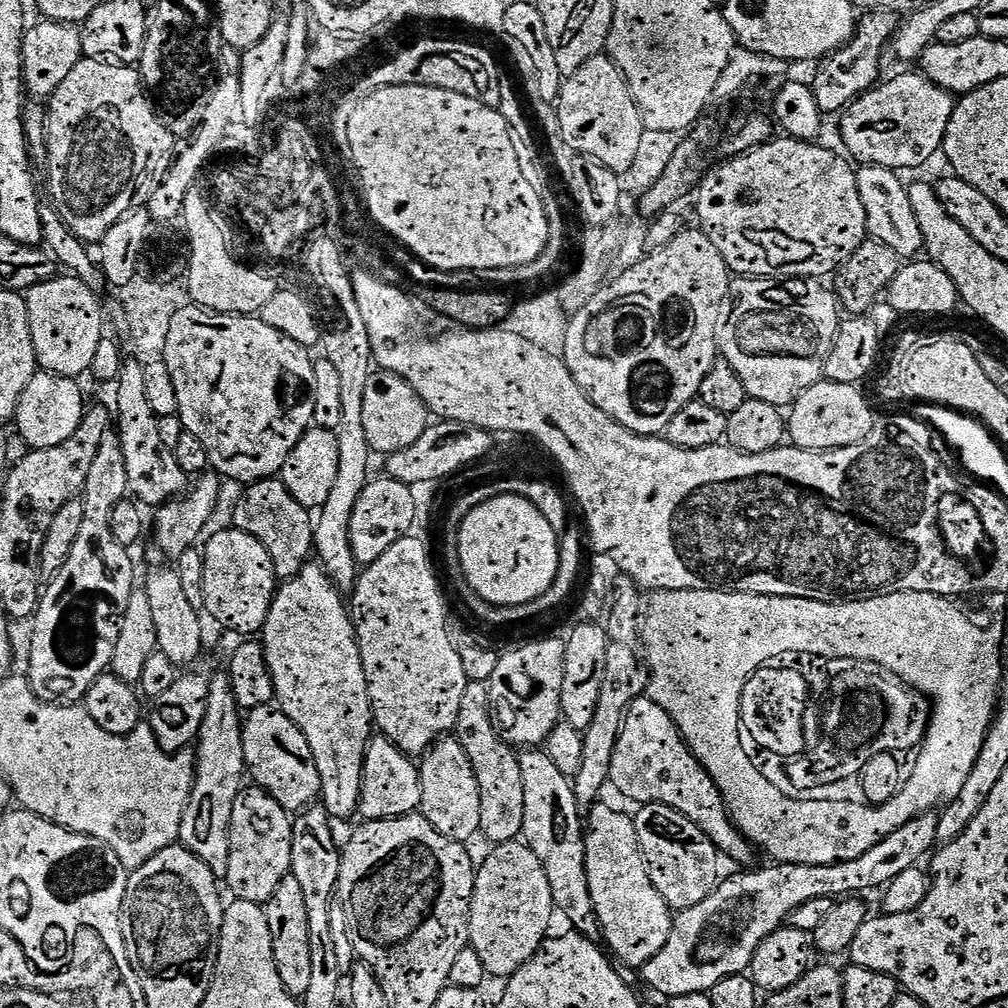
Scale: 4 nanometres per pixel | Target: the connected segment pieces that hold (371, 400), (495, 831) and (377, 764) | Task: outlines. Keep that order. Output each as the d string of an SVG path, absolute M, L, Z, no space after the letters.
M376 370L366 382L362 423L366 425L366 442L370 442L373 453L391 454L406 450L406 446L414 446L414 442L422 438L430 423L430 413L419 394L401 376Z
M469 683L456 715L454 736L460 741L478 784L482 806L479 835L485 836L492 846L519 841L522 836L522 814L526 808L520 758L517 749L504 739L494 723L487 683Z
M377 735L369 740L368 752L364 756L359 815L364 815L365 821L393 820L399 816L410 816L419 809L421 798L420 769L414 763L413 757L398 750L385 736Z

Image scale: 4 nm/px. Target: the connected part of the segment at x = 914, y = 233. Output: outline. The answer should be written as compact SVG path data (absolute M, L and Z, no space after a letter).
M877 164L861 167L856 174L858 194L862 198L862 206L866 210L866 226L871 239L890 246L902 258L912 258L924 247L922 230L918 230L918 218L914 218L914 210L910 206L908 189L905 181L900 181L895 171Z

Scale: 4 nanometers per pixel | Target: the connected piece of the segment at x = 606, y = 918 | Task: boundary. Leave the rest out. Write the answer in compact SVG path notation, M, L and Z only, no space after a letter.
M604 802L597 803L586 816L584 853L590 898L594 898L603 943L612 947L611 955L621 964L649 964L666 946L666 938L670 938L674 912L662 894L654 890L650 874L646 874L633 817L616 808L607 808Z

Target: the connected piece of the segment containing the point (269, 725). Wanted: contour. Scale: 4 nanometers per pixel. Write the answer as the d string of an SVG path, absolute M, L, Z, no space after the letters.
M263 706L251 709L243 717L242 746L244 747L244 766L249 777L256 779L255 787L273 796L289 814L299 814L320 800L320 779L318 766L314 762L314 754L310 754L310 742L306 742L306 734L298 730L298 726L286 713L276 706Z

